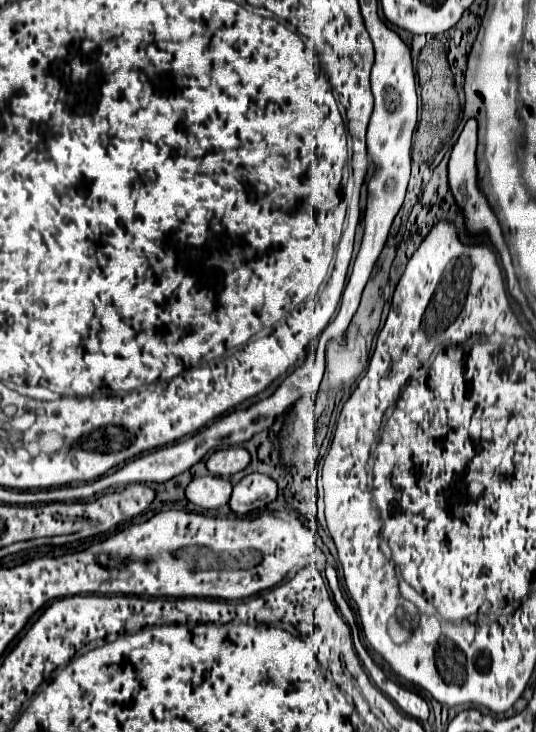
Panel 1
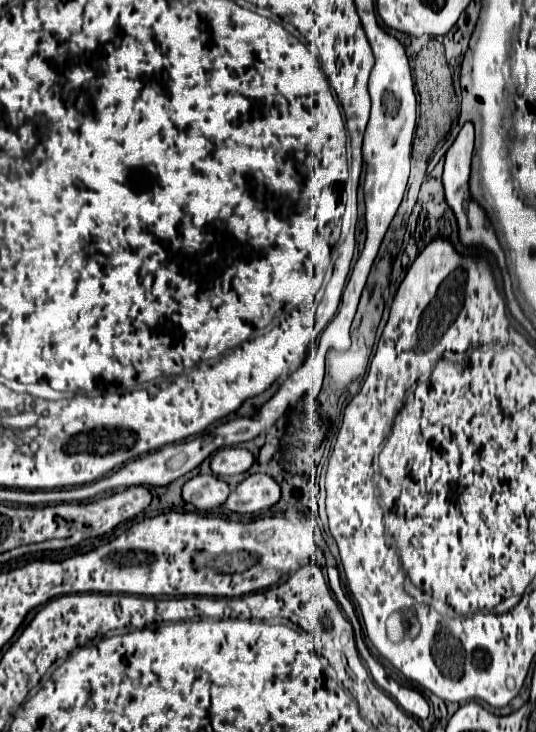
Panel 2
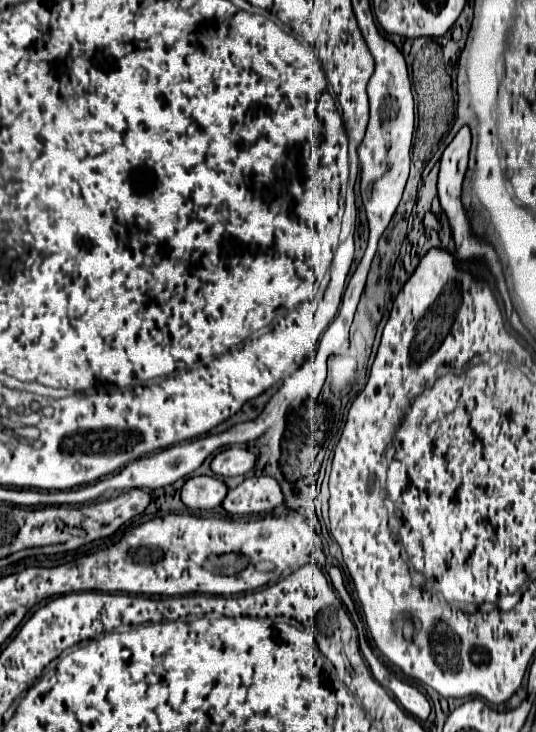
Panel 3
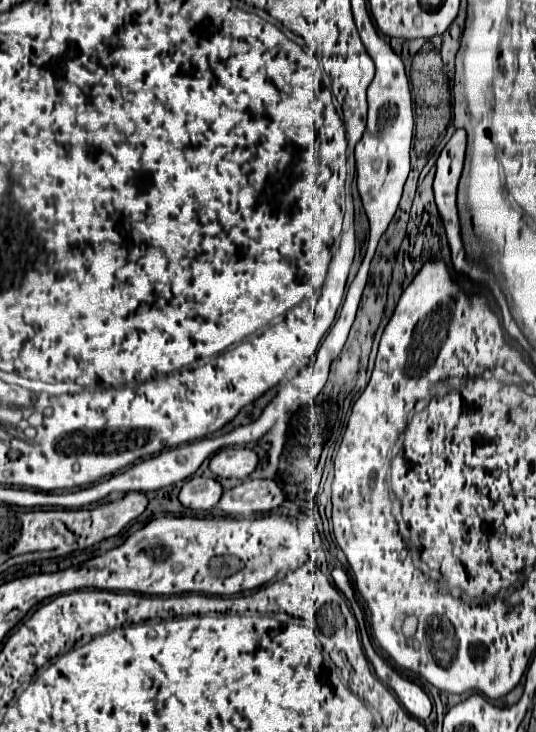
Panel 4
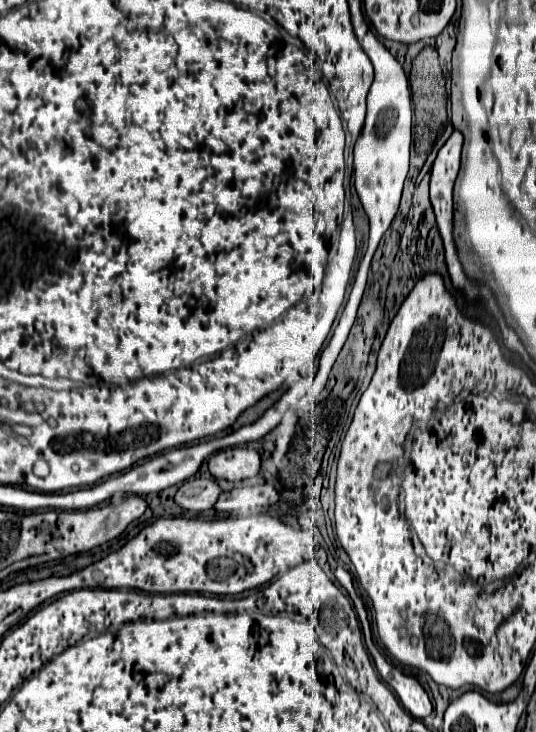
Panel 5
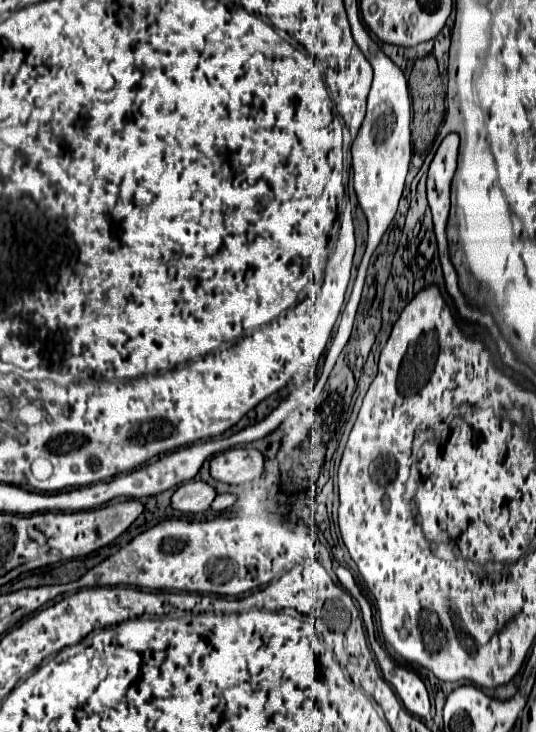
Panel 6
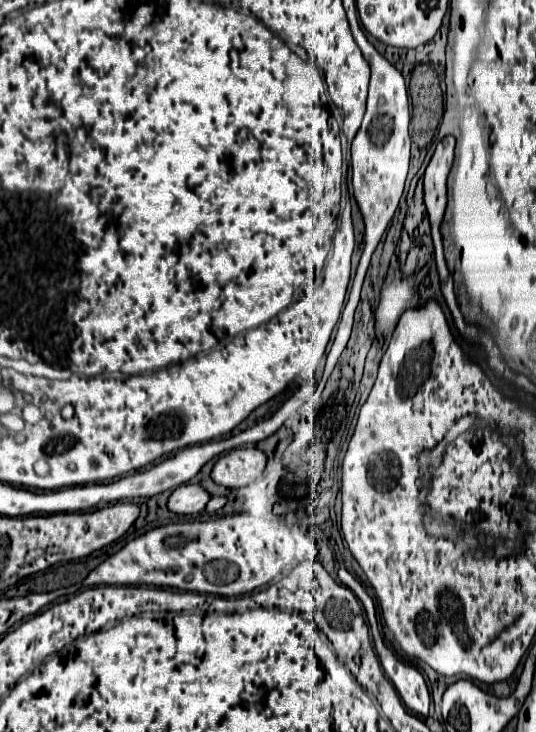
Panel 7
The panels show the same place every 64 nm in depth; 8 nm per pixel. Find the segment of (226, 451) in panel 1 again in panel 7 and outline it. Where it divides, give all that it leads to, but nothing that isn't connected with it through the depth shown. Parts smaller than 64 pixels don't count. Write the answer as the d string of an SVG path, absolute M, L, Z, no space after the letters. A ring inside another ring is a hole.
M236 448L218 458L212 480L224 488L240 488L262 476L266 456L258 448Z

